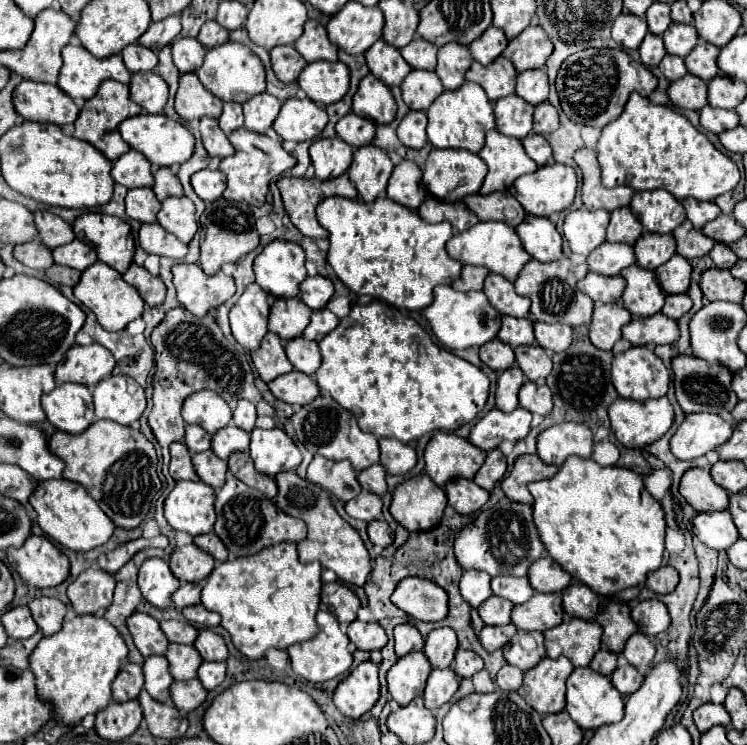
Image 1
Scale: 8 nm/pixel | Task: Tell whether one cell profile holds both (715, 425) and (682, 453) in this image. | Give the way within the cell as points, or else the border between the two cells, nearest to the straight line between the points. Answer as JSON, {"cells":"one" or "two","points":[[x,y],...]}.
{"cells":"one","points":[[683,453]]}

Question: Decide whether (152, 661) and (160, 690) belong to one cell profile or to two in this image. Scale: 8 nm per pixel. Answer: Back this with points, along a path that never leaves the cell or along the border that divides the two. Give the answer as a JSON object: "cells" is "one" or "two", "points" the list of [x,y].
{"cells":"one","points":[[155,685]]}

